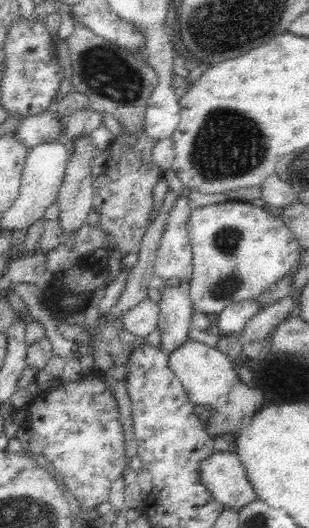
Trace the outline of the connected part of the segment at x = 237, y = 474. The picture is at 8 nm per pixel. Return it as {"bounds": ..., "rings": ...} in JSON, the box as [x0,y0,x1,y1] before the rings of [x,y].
{"bounds":[196,448,257,512],"rings":[[[234,448],[209,453],[196,468],[200,484],[215,501],[239,512],[245,504],[257,499],[246,470]]]}

